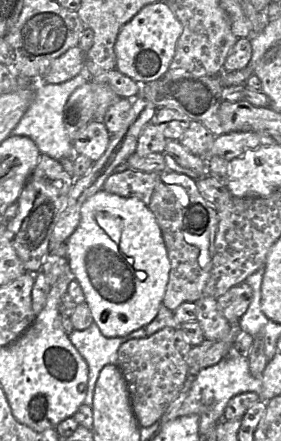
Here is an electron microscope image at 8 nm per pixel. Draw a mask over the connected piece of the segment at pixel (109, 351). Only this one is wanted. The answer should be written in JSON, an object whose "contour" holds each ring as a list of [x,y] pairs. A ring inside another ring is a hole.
{"contour":[[[93,324],[84,330],[73,329],[69,339],[88,365],[88,390],[84,404],[92,406],[95,385],[102,368],[117,363],[119,347],[130,339],[145,338],[150,335],[143,328],[128,335],[109,338],[104,336],[99,327]]]}

